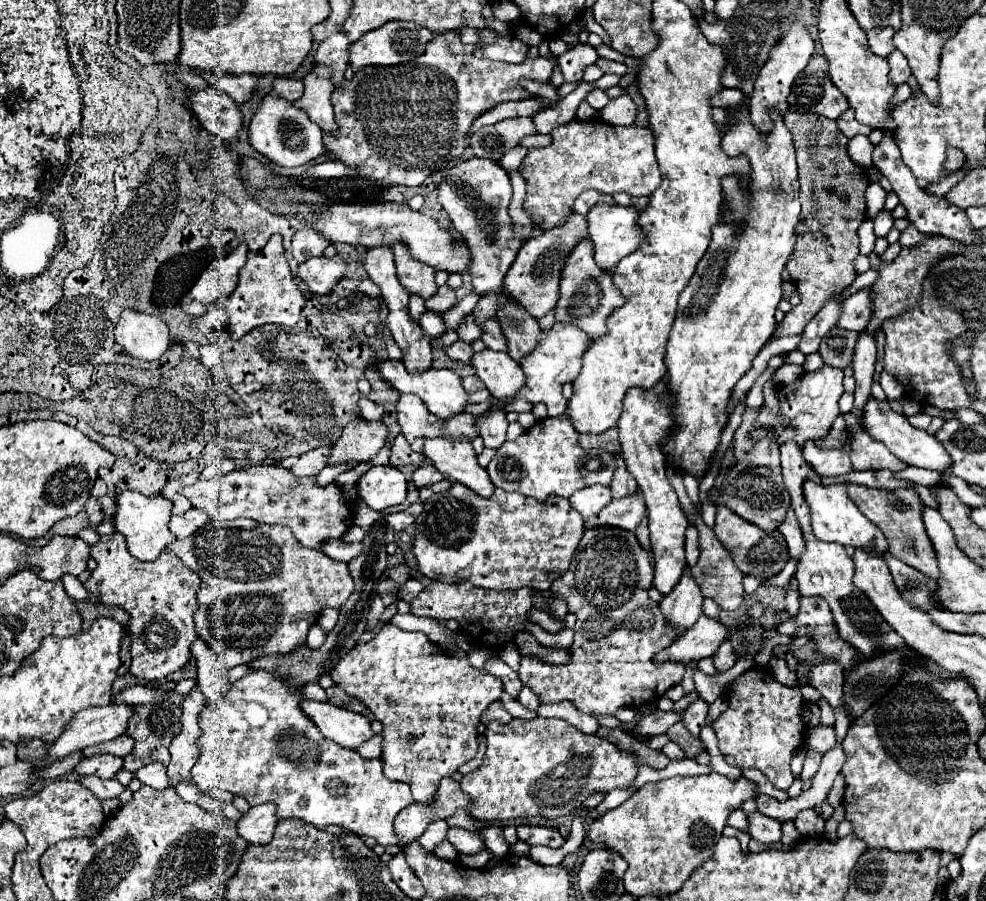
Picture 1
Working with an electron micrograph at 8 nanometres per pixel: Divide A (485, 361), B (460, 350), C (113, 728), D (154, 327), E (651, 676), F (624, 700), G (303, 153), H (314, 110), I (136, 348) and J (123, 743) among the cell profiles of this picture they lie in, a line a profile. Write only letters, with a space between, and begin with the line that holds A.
A
B
C
D I
E F
G
H
J

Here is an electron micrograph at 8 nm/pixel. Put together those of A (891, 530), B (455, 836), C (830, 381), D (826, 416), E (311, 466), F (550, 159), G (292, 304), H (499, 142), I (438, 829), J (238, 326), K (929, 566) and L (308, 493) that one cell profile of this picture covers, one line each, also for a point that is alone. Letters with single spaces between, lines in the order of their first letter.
A K
B
C D
E
F
G J
H
I
L

